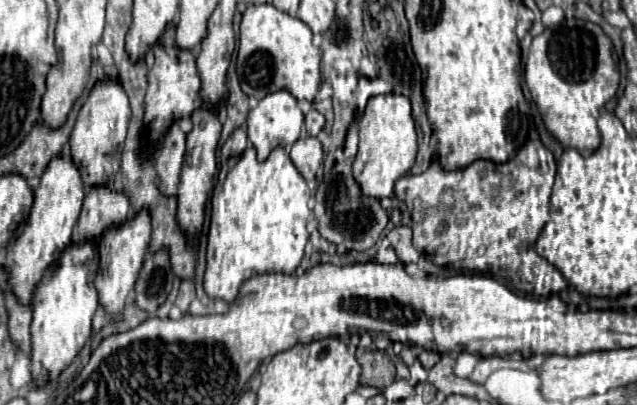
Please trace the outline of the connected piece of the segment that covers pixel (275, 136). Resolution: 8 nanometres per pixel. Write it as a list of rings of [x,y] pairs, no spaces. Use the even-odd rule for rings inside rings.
[[[277,90],[273,94],[267,94],[265,98],[259,100],[259,104],[249,112],[247,116],[247,134],[249,140],[253,142],[253,146],[257,148],[257,160],[263,162],[269,152],[277,146],[291,146],[303,130],[303,112],[295,100],[295,96],[287,90]]]

